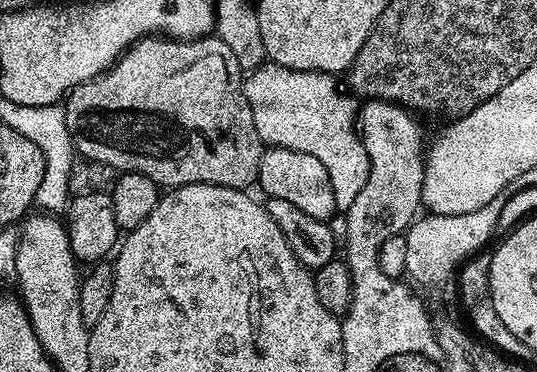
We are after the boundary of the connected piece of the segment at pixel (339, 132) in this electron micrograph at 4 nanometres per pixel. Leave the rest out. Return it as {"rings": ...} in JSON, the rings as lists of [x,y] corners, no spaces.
{"rings":[[[264,63],[246,78],[243,94],[253,111],[253,123],[264,146],[317,155],[325,163],[325,171],[329,171],[336,210],[346,211],[353,199],[357,199],[361,187],[365,187],[371,164],[357,128],[360,102],[350,92],[342,93],[335,81],[338,80],[334,73],[297,71]]]}

